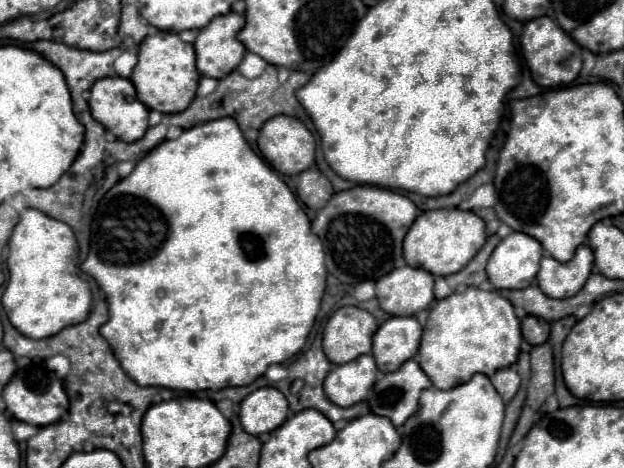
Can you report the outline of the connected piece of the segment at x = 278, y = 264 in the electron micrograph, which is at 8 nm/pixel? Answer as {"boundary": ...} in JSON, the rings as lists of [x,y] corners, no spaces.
{"boundary":[[[219,118],[219,120],[211,120],[211,122],[203,122],[201,126],[193,126],[189,130],[183,130],[183,134],[175,140],[165,140],[161,142],[159,146],[155,146],[151,152],[147,152],[139,162],[137,166],[133,168],[133,172],[119,180],[105,196],[103,200],[99,202],[99,208],[97,208],[97,214],[93,218],[93,240],[91,240],[91,248],[89,248],[89,256],[87,260],[81,264],[81,270],[89,276],[95,278],[95,282],[101,286],[101,290],[107,294],[107,304],[109,304],[109,320],[103,324],[100,328],[100,334],[103,334],[103,338],[111,344],[121,368],[127,372],[127,376],[131,376],[131,380],[135,380],[139,386],[161,386],[161,388],[171,388],[171,390],[191,390],[191,392],[197,392],[197,390],[221,390],[225,386],[245,386],[245,384],[251,384],[255,378],[263,376],[263,372],[267,370],[267,366],[271,364],[281,364],[285,360],[289,360],[291,356],[295,356],[303,346],[305,346],[305,340],[311,332],[311,326],[315,322],[315,316],[319,312],[319,304],[321,304],[321,298],[323,298],[323,292],[325,292],[325,278],[327,278],[327,268],[325,268],[325,258],[323,258],[323,244],[317,236],[311,234],[311,228],[309,228],[309,218],[307,214],[303,212],[298,199],[293,196],[293,192],[289,190],[289,186],[279,178],[277,172],[271,170],[269,164],[265,164],[251,148],[249,144],[245,142],[237,122],[233,118]]]}

